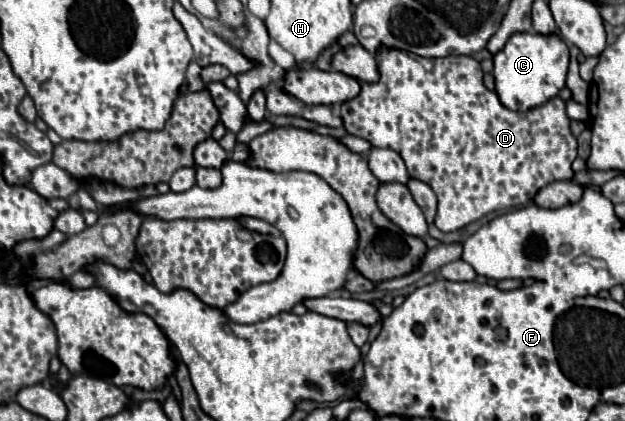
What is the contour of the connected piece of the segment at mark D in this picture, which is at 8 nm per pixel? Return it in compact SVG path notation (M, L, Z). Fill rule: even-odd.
M381 46L377 52L375 52L375 58L377 58L377 66L379 66L379 82L363 82L361 84L361 94L359 98L353 98L351 102L347 104L341 104L341 118L343 118L343 128L347 130L347 134L351 136L359 136L363 140L367 140L371 146L377 146L377 148L391 148L395 152L401 154L405 166L407 166L407 172L411 178L417 178L417 180L423 180L427 182L435 196L437 196L437 216L435 216L435 226L443 232L453 232L453 230L459 230L463 226L467 226L469 222L475 222L477 218L493 212L493 210L501 210L501 208L511 208L511 206L521 206L521 204L531 204L535 194L555 182L555 180L571 180L573 178L573 170L571 170L571 162L575 160L577 156L577 140L575 136L571 134L571 128L569 128L569 118L565 114L565 102L555 96L551 98L549 102L545 102L543 106L537 106L537 108L531 108L529 112L513 112L509 108L505 108L501 102L499 102L499 96L495 92L489 92L483 84L483 70L481 70L481 64L471 58L471 56L445 56L445 58L423 58L423 56L417 56L417 54L411 54L411 52L405 52L405 50L395 50L395 48L385 48Z

